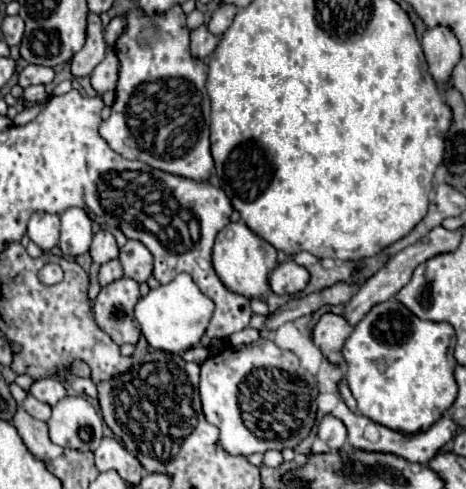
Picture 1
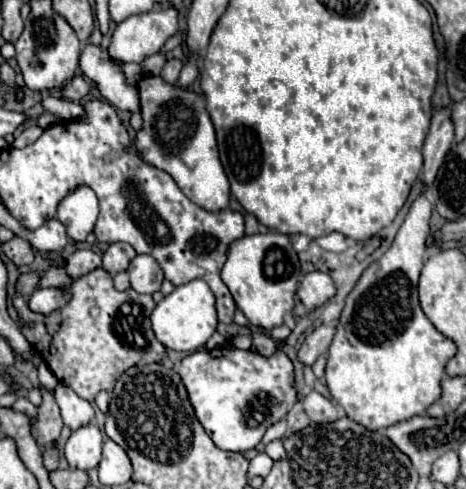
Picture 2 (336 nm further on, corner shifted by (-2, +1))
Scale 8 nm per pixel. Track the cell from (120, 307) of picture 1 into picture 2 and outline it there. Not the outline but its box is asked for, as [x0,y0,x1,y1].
[12,268,166,402]

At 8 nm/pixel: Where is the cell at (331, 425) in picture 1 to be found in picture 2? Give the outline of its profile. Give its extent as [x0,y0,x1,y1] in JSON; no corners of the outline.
[302,392,338,424]

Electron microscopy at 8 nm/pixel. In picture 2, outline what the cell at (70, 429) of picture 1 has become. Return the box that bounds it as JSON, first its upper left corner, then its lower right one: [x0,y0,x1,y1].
[64,424,102,472]

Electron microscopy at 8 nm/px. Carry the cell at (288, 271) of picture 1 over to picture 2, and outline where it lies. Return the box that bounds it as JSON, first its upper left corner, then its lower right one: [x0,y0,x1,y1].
[298,272,336,310]

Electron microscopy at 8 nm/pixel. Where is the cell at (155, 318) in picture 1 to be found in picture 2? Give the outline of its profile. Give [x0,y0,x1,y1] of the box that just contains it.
[152,280,216,352]

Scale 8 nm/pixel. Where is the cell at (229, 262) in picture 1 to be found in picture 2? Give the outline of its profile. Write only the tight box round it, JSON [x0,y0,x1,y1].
[222,230,300,332]

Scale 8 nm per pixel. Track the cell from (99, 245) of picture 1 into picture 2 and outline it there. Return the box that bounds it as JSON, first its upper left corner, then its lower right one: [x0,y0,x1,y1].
[102,242,136,276]

